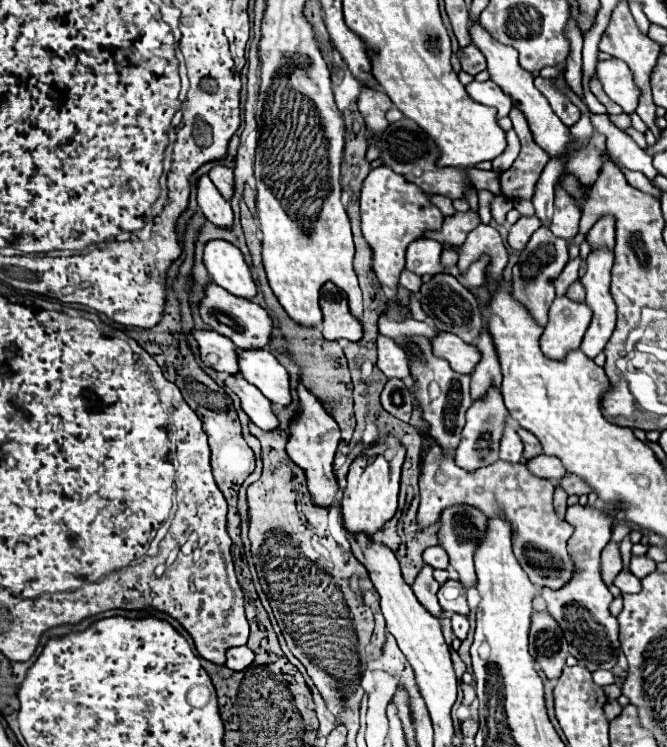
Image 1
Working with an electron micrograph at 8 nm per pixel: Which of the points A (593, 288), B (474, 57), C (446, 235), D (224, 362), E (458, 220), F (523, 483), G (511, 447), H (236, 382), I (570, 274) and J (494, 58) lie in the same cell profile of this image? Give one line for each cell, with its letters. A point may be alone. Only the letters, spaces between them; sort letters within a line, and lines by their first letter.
A
B
C E
D
F
G
H
I
J

